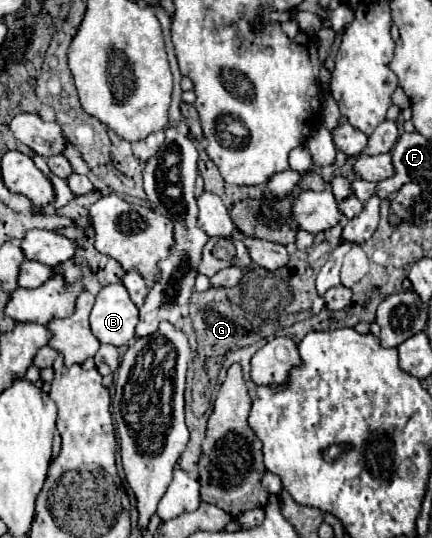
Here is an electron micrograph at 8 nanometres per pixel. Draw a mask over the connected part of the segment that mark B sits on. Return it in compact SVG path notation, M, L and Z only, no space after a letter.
M112 283L100 289L90 313L90 329L100 343L114 347L128 345L134 339L138 325L138 307L130 301L122 283Z

